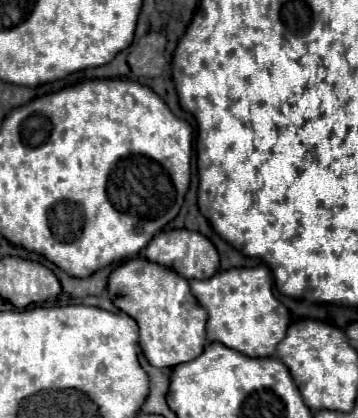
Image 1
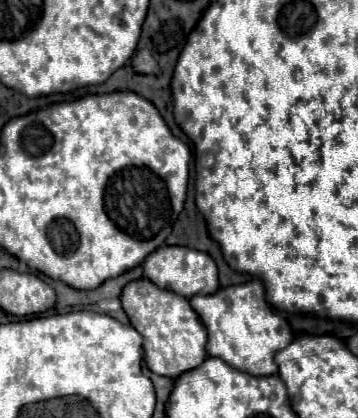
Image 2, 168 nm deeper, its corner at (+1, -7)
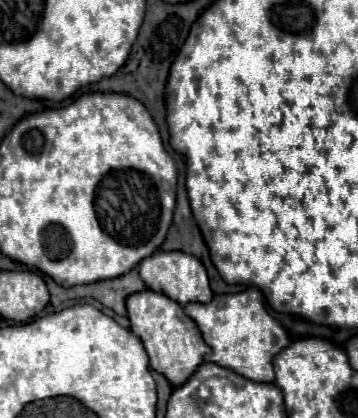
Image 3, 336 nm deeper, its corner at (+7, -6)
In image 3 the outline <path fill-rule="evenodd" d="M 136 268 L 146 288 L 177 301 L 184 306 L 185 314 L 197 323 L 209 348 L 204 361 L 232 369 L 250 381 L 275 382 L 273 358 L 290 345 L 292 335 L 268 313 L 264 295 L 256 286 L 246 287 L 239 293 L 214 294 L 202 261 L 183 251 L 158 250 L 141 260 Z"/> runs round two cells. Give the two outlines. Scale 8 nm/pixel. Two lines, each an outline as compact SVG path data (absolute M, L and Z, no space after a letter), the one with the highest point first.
M158 250L148 258L141 260L136 268L146 288L167 295L182 306L191 302L209 303L214 296L205 266L200 259L189 253Z
M250 286L239 293L214 294L209 303L187 303L184 311L197 323L209 348L204 361L232 369L250 381L274 383L273 358L290 345L289 337L292 335L273 319L266 308L264 295L256 286Z

